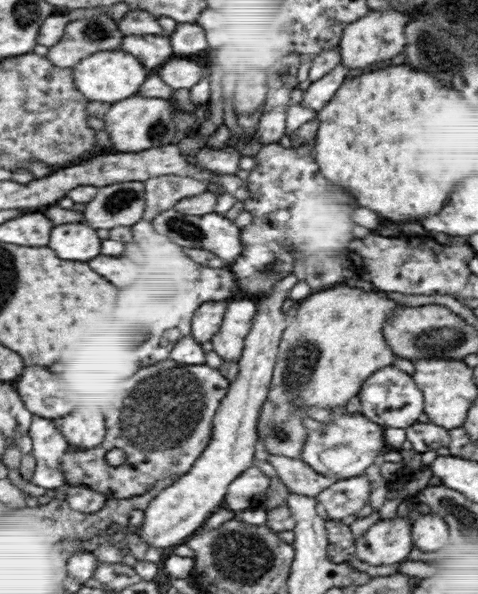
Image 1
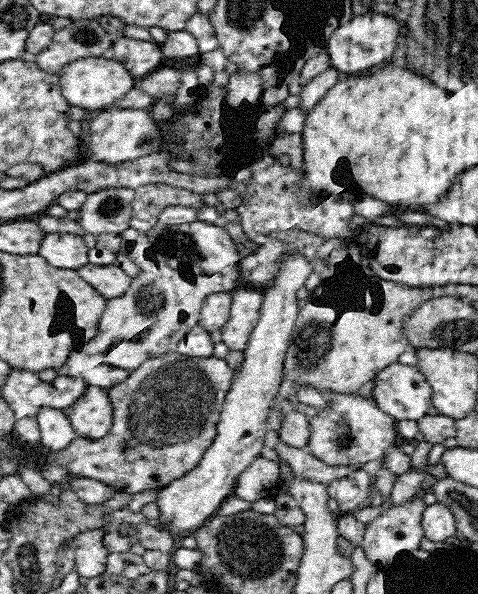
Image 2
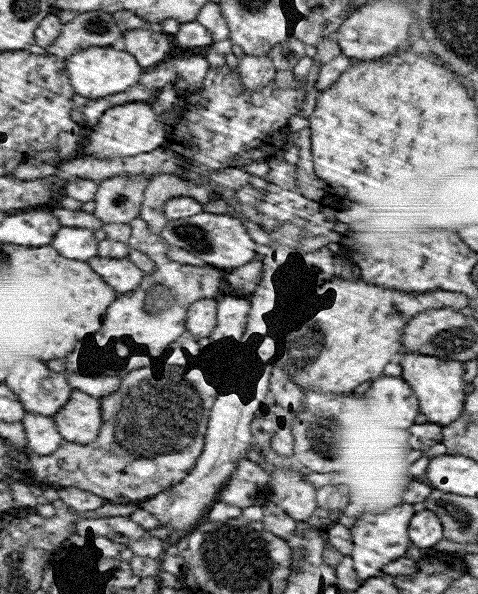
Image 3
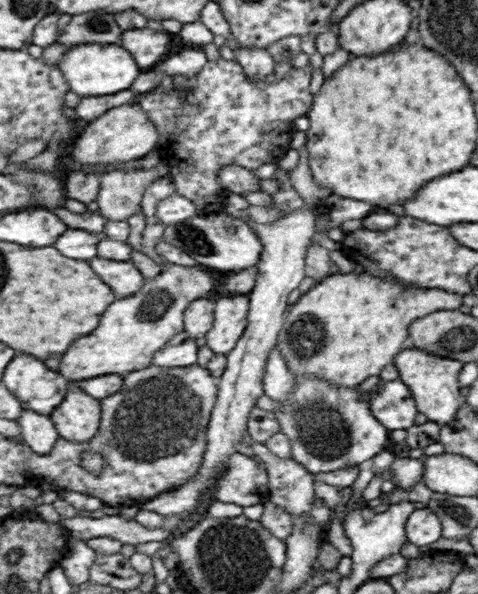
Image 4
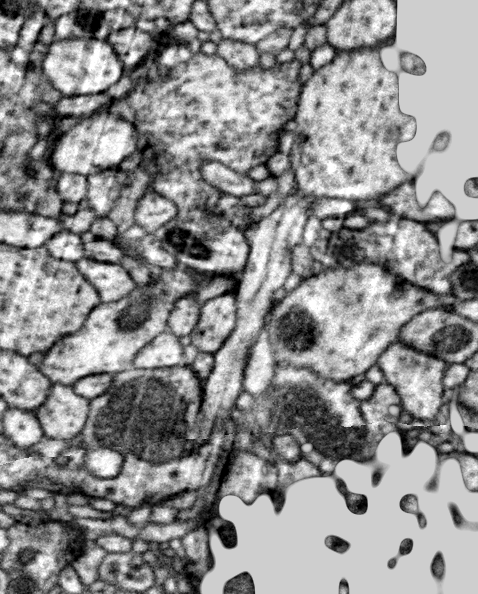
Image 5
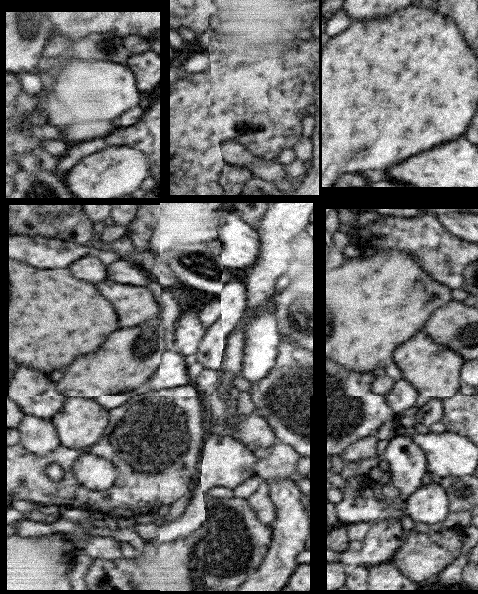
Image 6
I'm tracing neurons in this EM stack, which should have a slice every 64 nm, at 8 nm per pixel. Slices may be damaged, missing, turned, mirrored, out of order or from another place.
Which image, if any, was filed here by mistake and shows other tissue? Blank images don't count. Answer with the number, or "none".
none

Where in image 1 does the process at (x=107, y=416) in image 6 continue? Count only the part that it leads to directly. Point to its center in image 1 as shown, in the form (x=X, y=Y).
(x=87, y=428)

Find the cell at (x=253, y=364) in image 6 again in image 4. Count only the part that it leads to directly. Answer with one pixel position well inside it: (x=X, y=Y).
(x=278, y=384)

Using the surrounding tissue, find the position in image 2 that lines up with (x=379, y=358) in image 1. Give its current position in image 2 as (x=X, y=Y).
(x=390, y=350)

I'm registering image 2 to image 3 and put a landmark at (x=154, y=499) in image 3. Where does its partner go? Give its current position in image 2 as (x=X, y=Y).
(x=165, y=491)

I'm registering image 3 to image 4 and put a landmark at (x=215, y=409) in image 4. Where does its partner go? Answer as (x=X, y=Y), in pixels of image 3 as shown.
(x=215, y=409)

